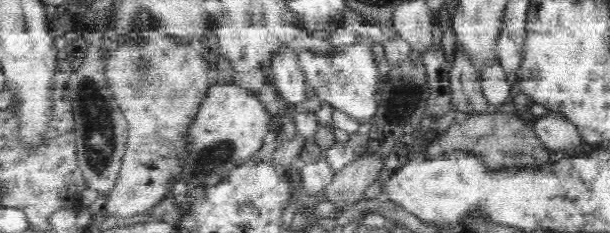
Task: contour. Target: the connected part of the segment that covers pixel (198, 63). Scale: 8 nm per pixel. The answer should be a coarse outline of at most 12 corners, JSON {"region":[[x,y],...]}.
{"region":[[154,37],[106,75],[129,128],[107,215],[146,213],[192,160],[213,84]]}

